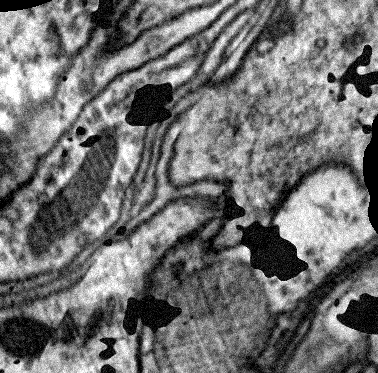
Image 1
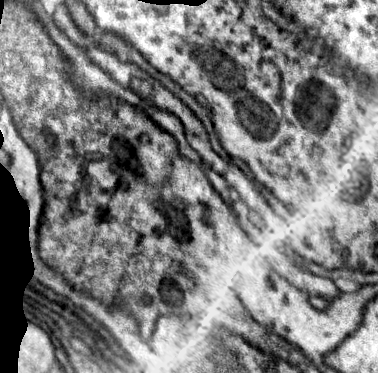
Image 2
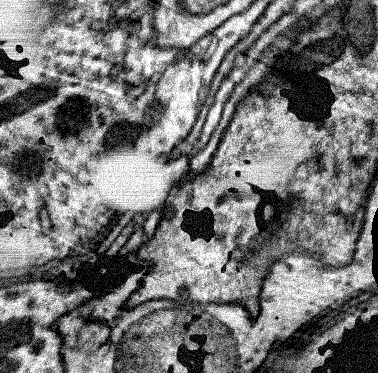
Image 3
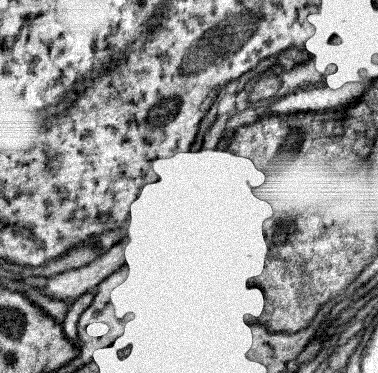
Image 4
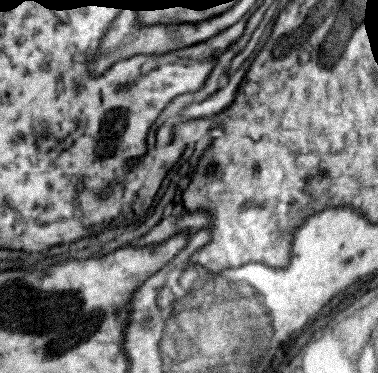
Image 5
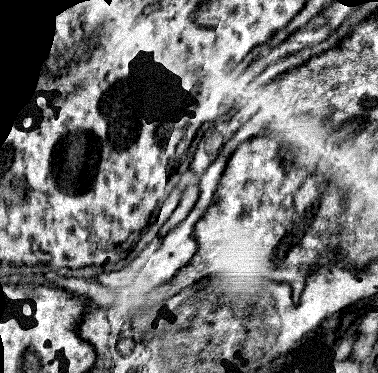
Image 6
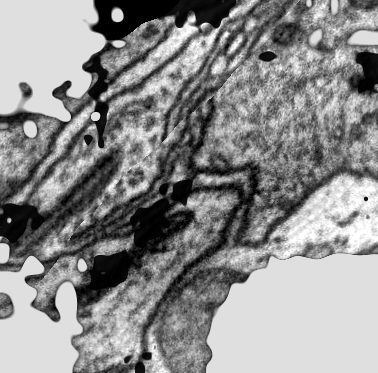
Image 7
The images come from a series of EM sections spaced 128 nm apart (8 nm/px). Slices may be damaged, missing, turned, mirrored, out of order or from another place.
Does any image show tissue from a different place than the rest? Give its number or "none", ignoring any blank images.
none

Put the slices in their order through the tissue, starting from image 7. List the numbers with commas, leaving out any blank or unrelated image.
7, 1, 5, 3, 6, 2, 4

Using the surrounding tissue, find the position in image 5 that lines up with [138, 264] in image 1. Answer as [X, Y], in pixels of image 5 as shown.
[156, 266]

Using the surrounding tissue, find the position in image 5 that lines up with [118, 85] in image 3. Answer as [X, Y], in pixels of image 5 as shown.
[104, 74]

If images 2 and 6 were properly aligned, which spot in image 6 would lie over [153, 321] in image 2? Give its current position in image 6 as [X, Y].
[288, 303]

